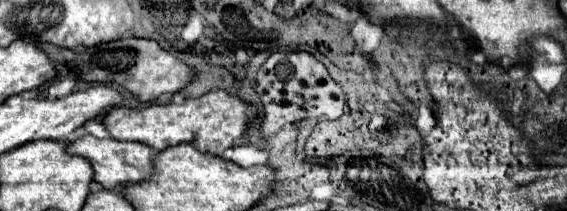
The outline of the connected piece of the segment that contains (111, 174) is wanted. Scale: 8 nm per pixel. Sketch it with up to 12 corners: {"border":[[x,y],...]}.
{"border":[[83,136],[69,154],[85,156],[105,190],[155,172],[155,152],[141,142]]}

